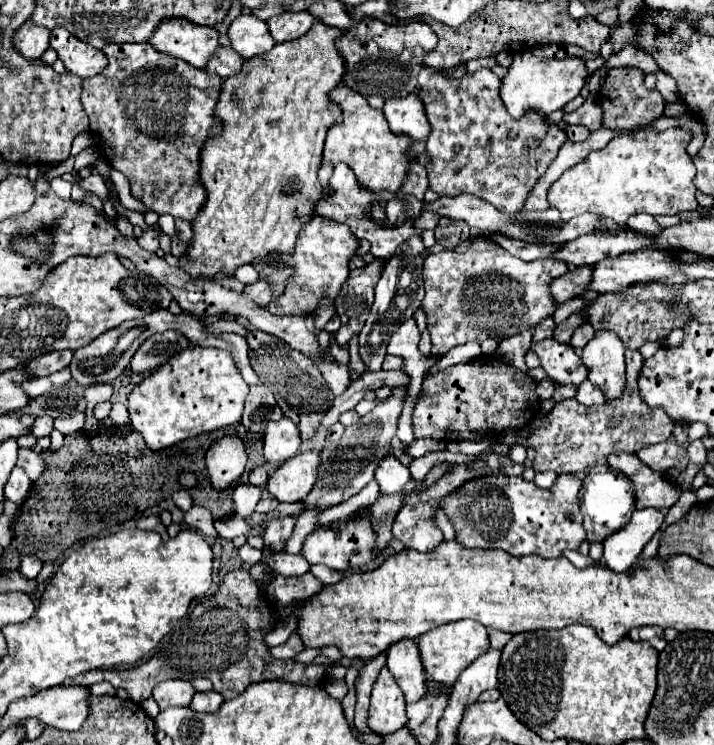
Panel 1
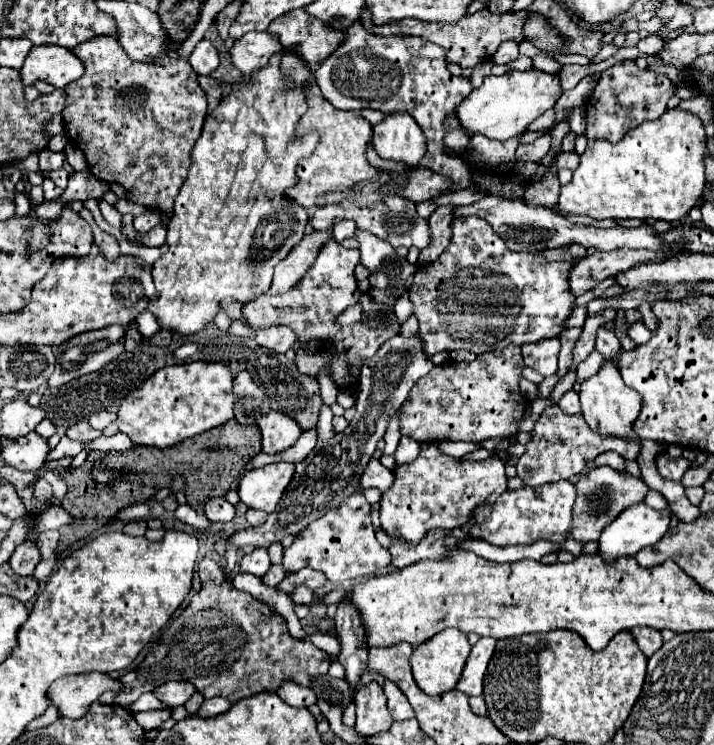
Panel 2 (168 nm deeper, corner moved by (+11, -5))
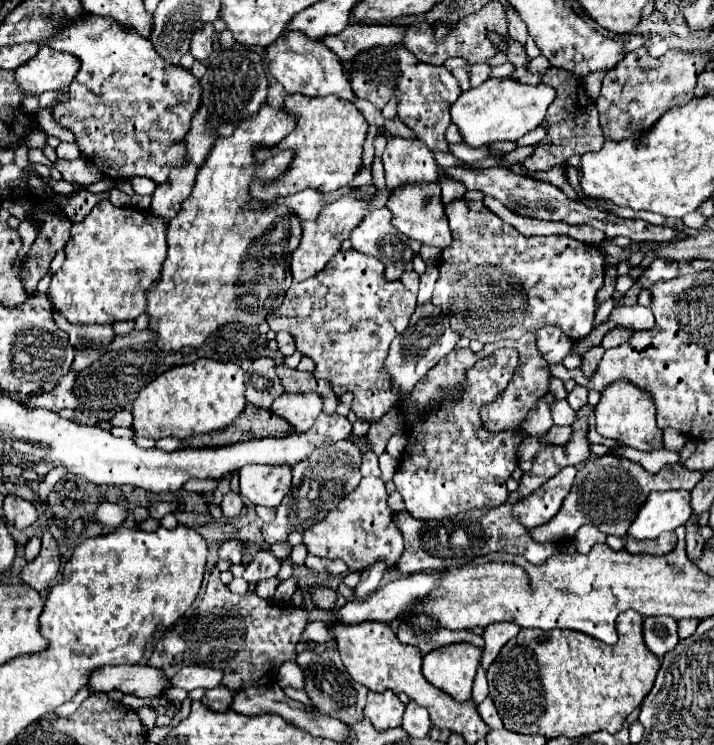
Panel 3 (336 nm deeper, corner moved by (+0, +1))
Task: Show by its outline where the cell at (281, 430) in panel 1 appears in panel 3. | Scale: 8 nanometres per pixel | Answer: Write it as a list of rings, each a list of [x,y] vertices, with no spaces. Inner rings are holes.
[[[284,393],[272,403],[272,413],[286,419],[292,425],[292,433],[304,433],[312,427],[316,417],[322,413],[322,401],[316,393]]]

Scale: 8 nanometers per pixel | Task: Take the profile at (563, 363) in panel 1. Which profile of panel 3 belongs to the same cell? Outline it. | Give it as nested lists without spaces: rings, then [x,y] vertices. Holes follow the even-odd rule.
[[[544,327],[536,335],[538,335],[538,349],[548,365],[562,363],[562,359],[572,349],[572,339],[564,333],[560,333],[560,329],[556,329],[556,327]]]

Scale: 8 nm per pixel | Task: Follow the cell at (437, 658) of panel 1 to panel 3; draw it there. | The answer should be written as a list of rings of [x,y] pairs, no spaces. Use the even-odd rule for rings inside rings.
[[[450,643],[424,655],[422,675],[456,701],[468,701],[480,657],[482,651],[472,643]]]

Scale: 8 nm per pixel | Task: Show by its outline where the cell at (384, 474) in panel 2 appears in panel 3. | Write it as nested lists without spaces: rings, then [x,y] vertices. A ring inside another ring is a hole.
[[[366,451],[362,465],[360,465],[362,475],[374,475],[380,477],[380,465],[378,465],[378,455],[374,451]]]

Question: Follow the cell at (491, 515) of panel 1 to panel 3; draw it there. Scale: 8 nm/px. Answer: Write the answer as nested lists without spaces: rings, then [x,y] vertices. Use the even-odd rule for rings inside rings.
[[[574,467],[562,469],[556,477],[548,479],[534,493],[520,497],[512,505],[512,517],[518,519],[518,523],[524,525],[526,529],[534,529],[548,523],[558,513],[564,497],[570,493],[574,477],[576,477]]]

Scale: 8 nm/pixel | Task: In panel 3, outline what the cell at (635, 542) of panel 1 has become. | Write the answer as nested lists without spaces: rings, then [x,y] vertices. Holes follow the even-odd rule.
[[[654,491],[638,511],[628,529],[628,537],[636,541],[656,539],[664,531],[674,531],[692,515],[688,491]]]

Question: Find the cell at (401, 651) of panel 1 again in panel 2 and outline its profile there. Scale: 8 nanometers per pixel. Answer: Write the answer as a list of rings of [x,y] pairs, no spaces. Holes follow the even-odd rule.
[[[385,681],[385,687],[383,687],[387,699],[389,699],[389,711],[391,711],[391,717],[395,721],[405,721],[405,719],[413,719],[413,709],[407,701],[407,697],[403,695],[403,691],[391,683],[391,681]]]

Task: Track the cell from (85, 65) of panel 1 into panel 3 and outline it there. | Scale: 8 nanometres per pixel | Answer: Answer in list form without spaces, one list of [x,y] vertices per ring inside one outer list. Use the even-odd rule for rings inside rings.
[[[42,45],[28,65],[20,65],[20,69],[16,69],[16,81],[20,87],[24,87],[26,95],[40,95],[44,91],[56,91],[70,85],[78,69],[78,57]]]

